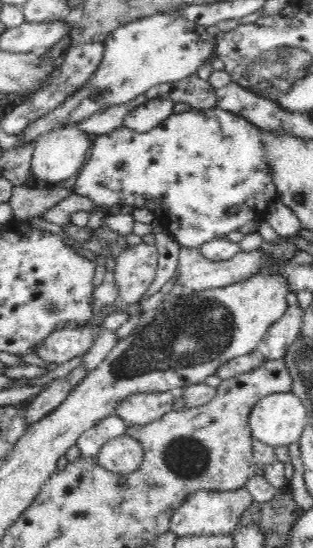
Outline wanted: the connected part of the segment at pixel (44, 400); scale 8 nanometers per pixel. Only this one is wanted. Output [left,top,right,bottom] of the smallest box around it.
[22,375,72,427]

